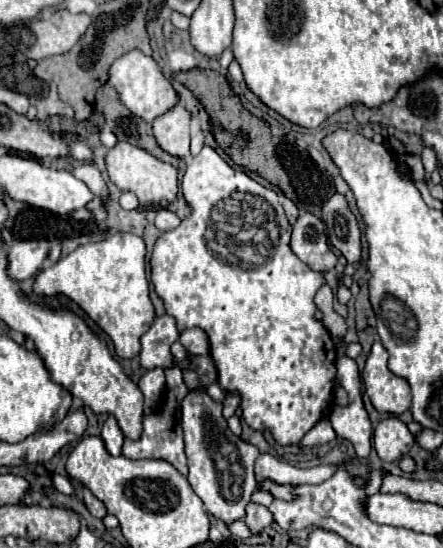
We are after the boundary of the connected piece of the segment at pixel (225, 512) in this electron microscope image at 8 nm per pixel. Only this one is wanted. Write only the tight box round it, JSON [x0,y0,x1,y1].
[181,355,259,523]

